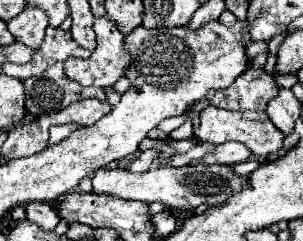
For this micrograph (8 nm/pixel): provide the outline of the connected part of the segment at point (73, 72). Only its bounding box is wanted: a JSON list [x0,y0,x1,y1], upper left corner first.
[66,17,130,87]

